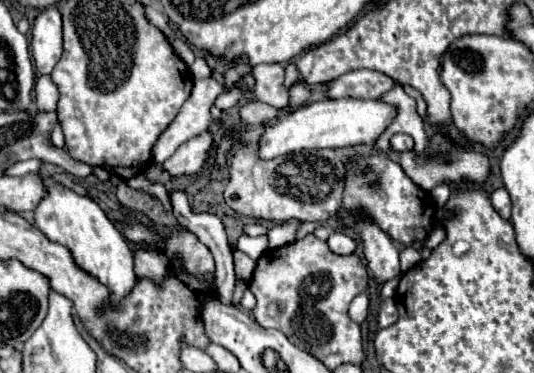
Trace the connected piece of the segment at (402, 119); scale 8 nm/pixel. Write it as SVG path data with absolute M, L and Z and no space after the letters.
M396 84L392 90L382 94L378 100L394 106L396 116L384 128L384 132L374 140L372 148L376 152L388 152L390 150L390 138L398 132L404 132L404 134L414 138L415 151L424 154L428 148L428 134L424 130L424 120L416 112L416 100L412 96L408 96L400 84Z

